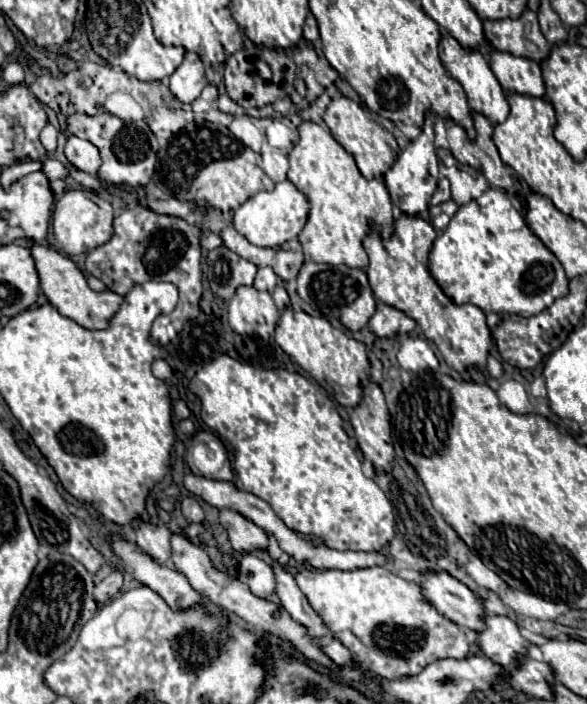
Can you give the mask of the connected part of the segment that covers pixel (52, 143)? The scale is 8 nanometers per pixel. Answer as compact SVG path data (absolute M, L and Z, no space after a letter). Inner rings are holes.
M46 124L44 130L40 132L40 142L46 148L46 152L50 154L56 150L56 136L58 136L58 130L52 124Z

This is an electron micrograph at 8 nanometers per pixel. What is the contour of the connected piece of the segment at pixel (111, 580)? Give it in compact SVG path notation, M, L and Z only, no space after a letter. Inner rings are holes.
M114 570L108 578L104 578L96 588L94 588L94 600L98 604L104 604L108 600L112 600L122 588L122 574L118 570Z

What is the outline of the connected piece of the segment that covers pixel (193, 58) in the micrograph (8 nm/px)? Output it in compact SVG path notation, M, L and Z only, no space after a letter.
M186 52L184 62L170 76L170 90L182 102L194 102L200 92L208 86L206 68L196 52Z

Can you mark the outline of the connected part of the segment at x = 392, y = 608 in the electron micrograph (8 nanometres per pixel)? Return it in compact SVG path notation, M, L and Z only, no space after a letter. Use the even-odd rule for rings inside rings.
M362 568L352 572L340 570L300 570L296 574L296 582L304 596L308 598L310 606L322 616L324 624L348 646L356 652L356 658L370 668L372 672L384 678L400 678L412 676L420 672L426 664L442 658L466 658L470 652L470 644L466 634L454 624L452 620L444 618L422 594L422 588L414 582L408 582L388 568Z

